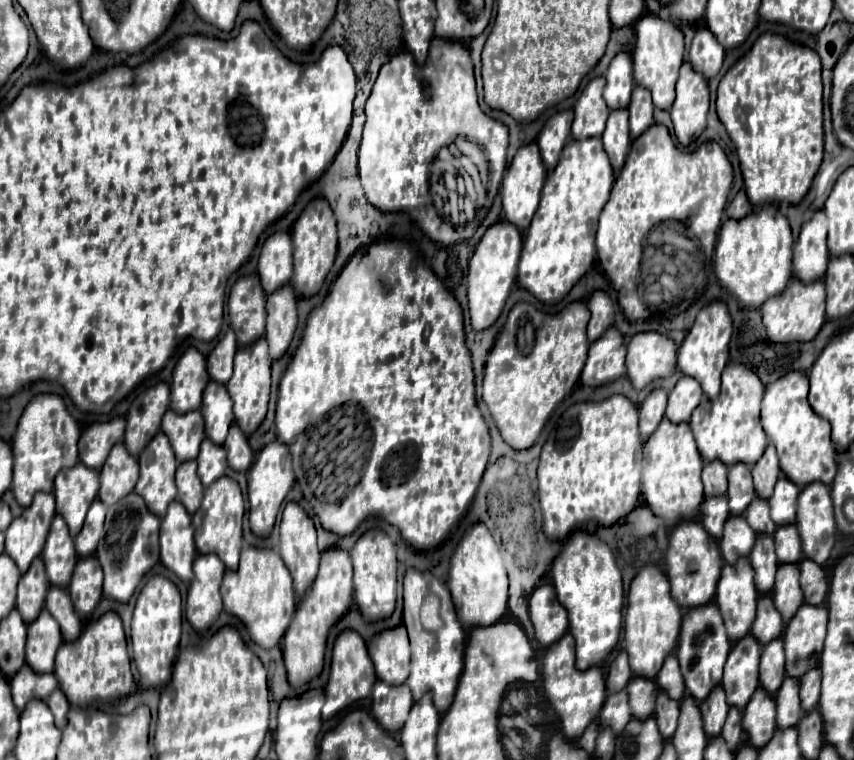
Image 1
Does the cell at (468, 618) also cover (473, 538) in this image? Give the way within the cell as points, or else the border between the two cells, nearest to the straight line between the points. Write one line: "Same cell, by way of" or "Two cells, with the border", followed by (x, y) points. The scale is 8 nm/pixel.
Same cell, by way of (478, 600), (478, 567)

